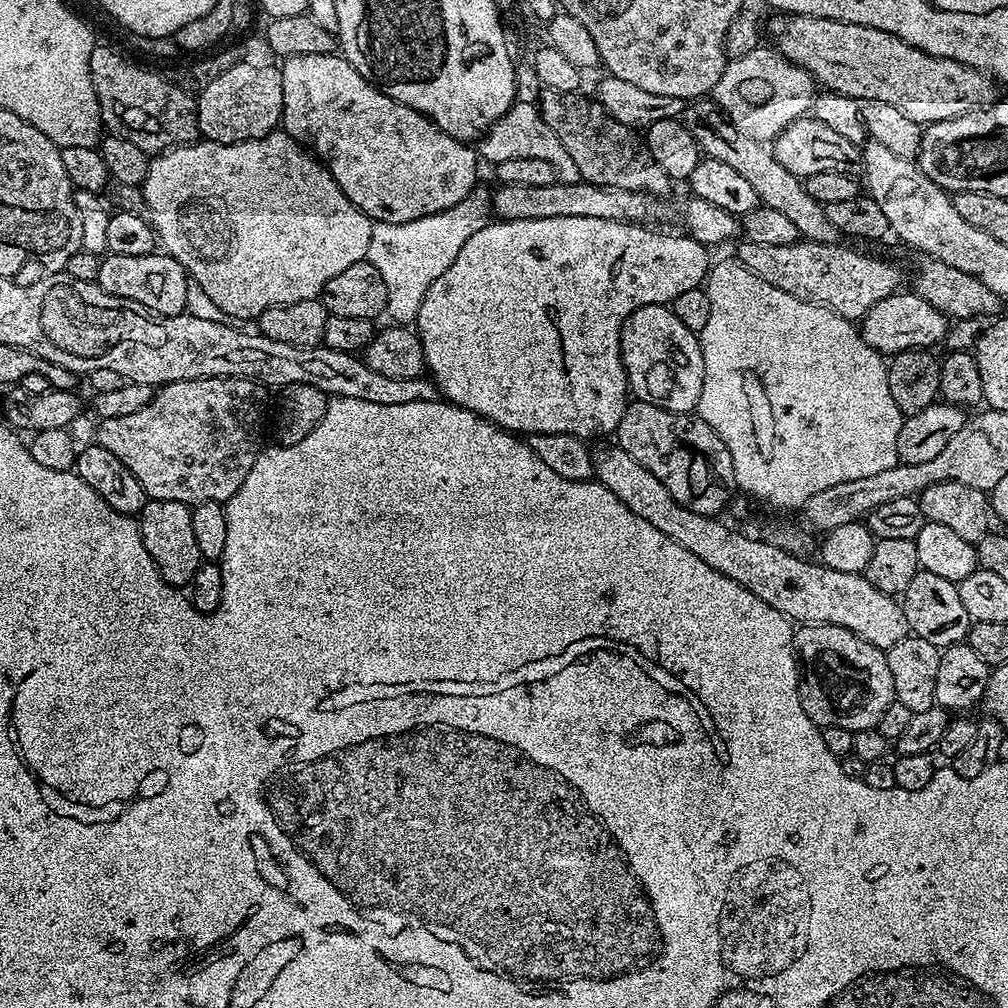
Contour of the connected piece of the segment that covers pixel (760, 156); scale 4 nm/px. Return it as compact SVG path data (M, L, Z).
M701 98L685 103L682 122L707 159L726 162L726 166L733 168L737 174L742 174L742 178L746 178L747 184L754 189L754 194L758 194L761 205L770 210L778 210L787 220L794 222L803 239L819 244L841 243L840 232L834 230L830 218L826 218L824 205L810 198L810 194L804 189L804 180L790 174L790 170L786 170L761 141L742 134L729 124L724 113L711 99Z

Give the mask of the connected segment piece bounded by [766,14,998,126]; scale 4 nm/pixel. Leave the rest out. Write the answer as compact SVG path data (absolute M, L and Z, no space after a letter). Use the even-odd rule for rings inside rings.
M776 14L766 24L775 51L797 64L817 85L861 102L887 102L914 118L922 126L958 118L997 99L997 85L991 76L950 58L938 58L861 24L847 24L821 16Z

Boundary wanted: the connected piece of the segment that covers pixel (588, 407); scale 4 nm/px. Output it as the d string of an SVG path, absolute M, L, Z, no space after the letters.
M526 218L525 220L497 219L495 222L489 222L482 230L478 230L478 234L473 234L466 242L466 246L462 246L462 250L458 250L458 258L454 258L454 262L450 262L450 270L446 270L446 274L442 274L442 278L436 279L434 286L430 286L430 290L426 290L426 298L418 310L414 325L424 351L424 363L427 371L430 373L436 387L440 389L443 399L447 403L464 408L467 412L473 412L475 416L480 416L488 423L495 424L496 427L504 429L505 433L508 434L535 434L541 432L542 434L570 434L571 436L589 438L588 436L604 436L607 432L608 435L615 433L618 422L622 422L624 408L630 402L628 375L624 369L624 359L620 356L620 331L626 322L626 318L642 306L650 306L651 304L671 305L672 300L678 298L678 294L682 294L685 290L694 290L701 287L710 271L709 249L698 243L693 236L687 234L667 236L664 232L651 232L650 229L651 227L648 226L626 224L623 220L607 220L606 218Z

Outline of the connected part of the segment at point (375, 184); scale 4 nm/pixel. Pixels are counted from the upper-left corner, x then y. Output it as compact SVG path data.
M302 54L301 56L289 56L279 65L279 69L282 74L282 102L284 103L283 131L294 137L298 143L311 149L316 159L332 175L334 182L338 182L342 194L346 194L346 198L350 198L350 202L354 202L354 206L358 206L358 210L366 213L373 222L414 222L414 218L426 218L430 214L445 212L450 206L462 202L462 198L466 198L471 194L472 189L477 187L476 160L478 161L478 156L473 149L473 153L468 149L471 147L465 141L454 139L418 110L414 110L381 92L368 77L358 74L358 70L354 70L354 66L350 66L350 62L345 60L343 55Z

